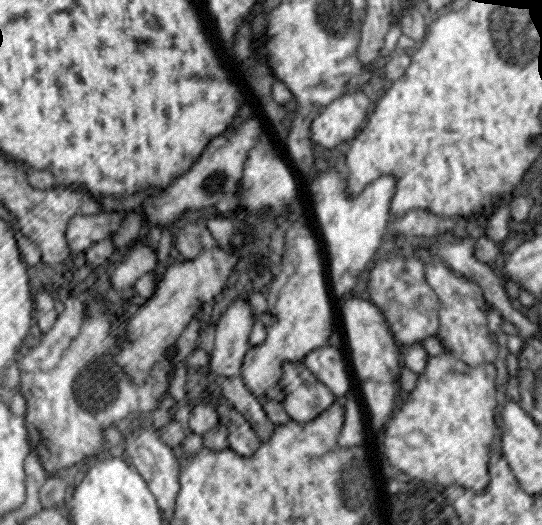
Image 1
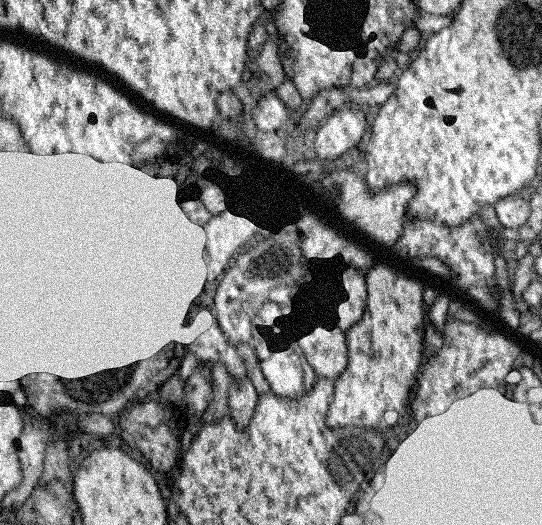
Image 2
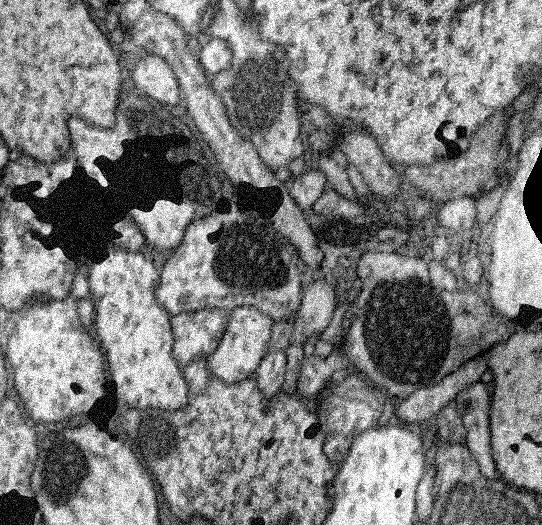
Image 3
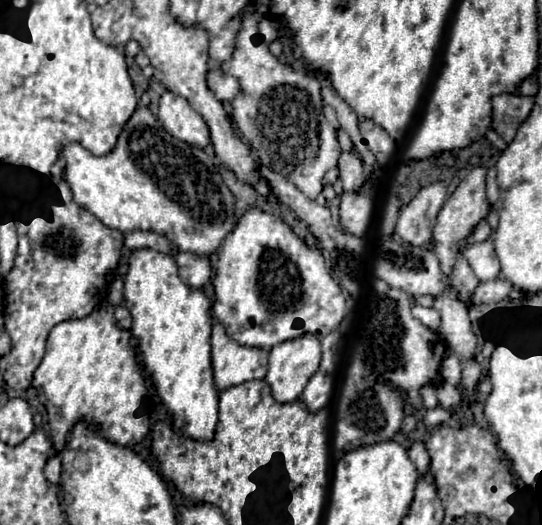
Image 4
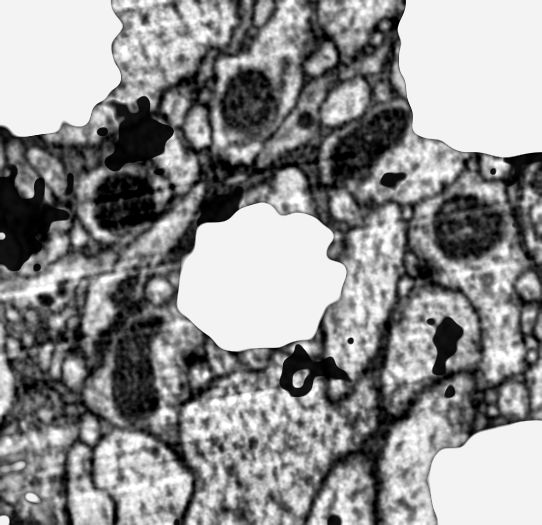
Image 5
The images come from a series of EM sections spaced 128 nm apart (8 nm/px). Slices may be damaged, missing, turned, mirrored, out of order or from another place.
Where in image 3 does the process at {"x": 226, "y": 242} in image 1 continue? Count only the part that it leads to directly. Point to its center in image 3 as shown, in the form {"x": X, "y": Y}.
{"x": 306, "y": 188}

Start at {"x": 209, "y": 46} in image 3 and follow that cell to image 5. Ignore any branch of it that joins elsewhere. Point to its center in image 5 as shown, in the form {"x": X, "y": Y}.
{"x": 325, "y": 58}

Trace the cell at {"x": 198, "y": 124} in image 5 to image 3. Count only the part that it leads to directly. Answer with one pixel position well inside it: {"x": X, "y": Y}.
{"x": 337, "y": 177}

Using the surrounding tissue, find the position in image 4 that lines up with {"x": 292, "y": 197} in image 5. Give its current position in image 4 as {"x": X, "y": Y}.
{"x": 248, "y": 218}

